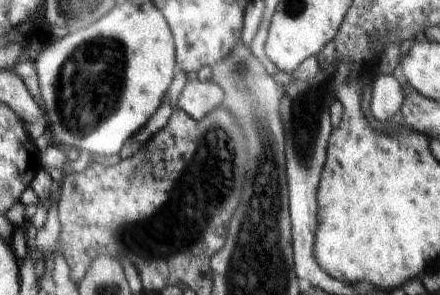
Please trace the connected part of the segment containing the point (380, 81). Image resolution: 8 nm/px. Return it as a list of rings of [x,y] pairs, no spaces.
[[[380,75],[374,79],[370,110],[373,118],[384,123],[393,117],[398,119],[405,100],[405,92],[399,81],[390,75]]]

